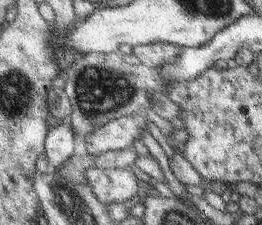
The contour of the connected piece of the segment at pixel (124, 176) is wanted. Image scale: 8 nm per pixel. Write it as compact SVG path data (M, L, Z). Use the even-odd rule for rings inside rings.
M89 167L84 172L85 183L94 188L97 196L104 204L123 203L137 192L137 184L132 171L128 169L98 169Z

